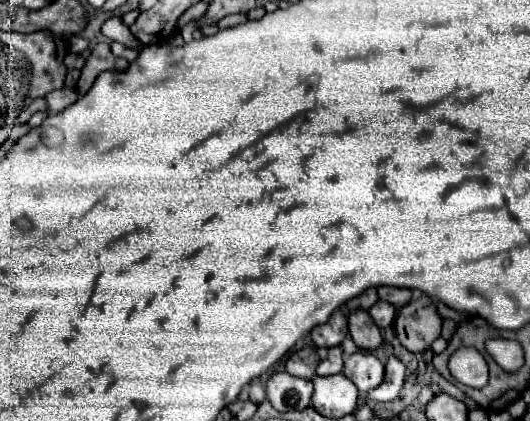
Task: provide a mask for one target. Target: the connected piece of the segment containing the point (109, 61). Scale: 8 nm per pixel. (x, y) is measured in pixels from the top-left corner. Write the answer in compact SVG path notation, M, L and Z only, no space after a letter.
M97 44L91 52L91 56L85 60L85 66L81 70L81 78L77 82L77 92L83 96L89 92L89 88L93 86L95 78L105 72L105 70L125 70L129 66L127 60L123 58L115 58L109 50L107 44Z

